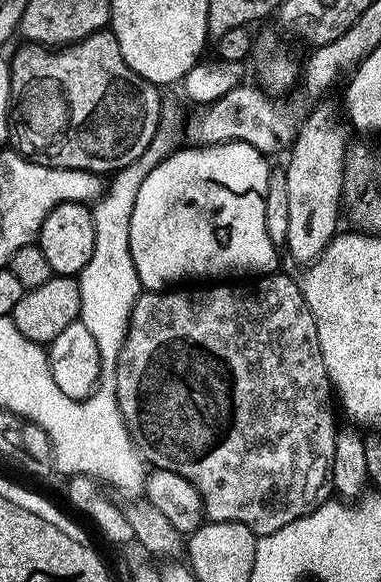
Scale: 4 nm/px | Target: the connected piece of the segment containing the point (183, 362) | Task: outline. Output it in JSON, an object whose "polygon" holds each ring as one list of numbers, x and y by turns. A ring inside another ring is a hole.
{"polygon":[[272,273,256,278,254,281,239,281,234,287,234,282,219,281,214,285,203,285,200,291,183,291,187,289,164,289,162,291,143,291,139,300,133,305,131,310,131,320,129,321,129,329,121,345,121,353,117,357,116,371,113,376,113,386,115,396,119,402,119,408,123,414,123,420,127,426,127,432,131,434,131,439,135,446,139,448,140,455,152,468,161,470,172,470,173,473,180,474,190,481,196,489,198,489,203,502,203,514,210,522,213,523,243,523,249,528,256,537,268,535,269,533,277,533,277,529,285,529,285,525,289,525,289,521,297,521,301,517,309,514,314,507,319,507,322,503,328,502,332,498,333,488,331,479,331,470,333,469,334,459,334,443,337,432,337,424,335,425,335,411,333,406,333,388,331,379,327,375,325,369,325,361,321,357,321,345,317,341,317,321,313,321,313,313,309,313,309,305,303,296,303,288,298,282,295,283,287,275,279,275,280,273]]}

